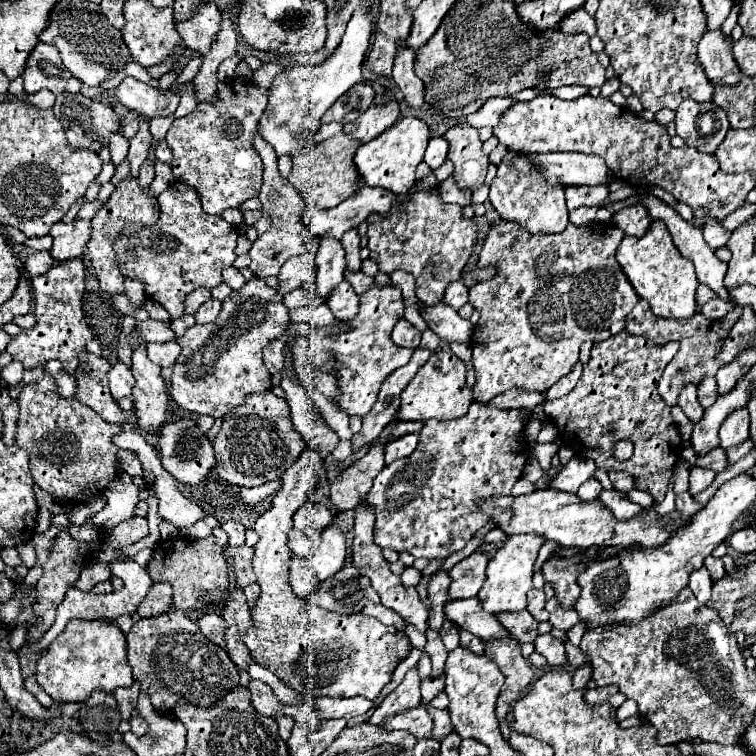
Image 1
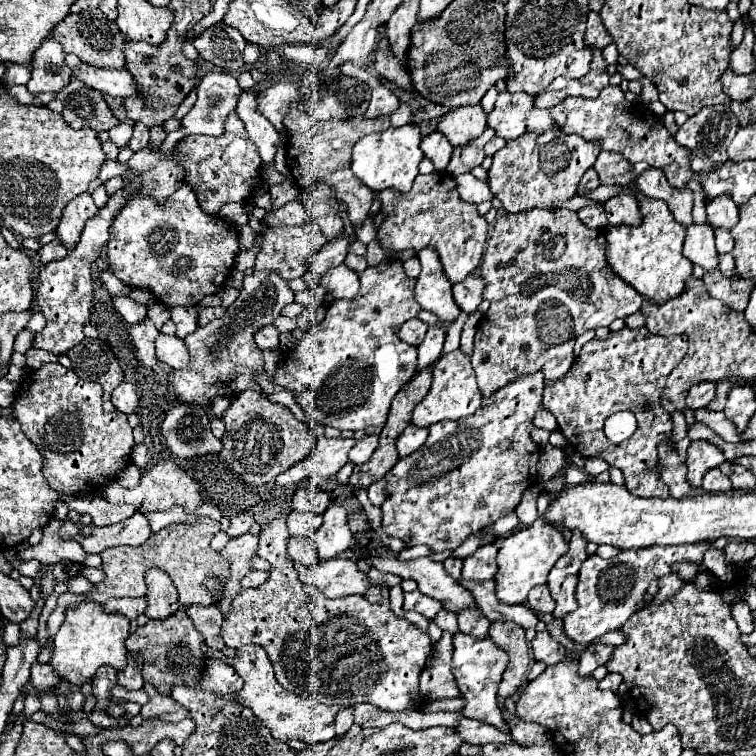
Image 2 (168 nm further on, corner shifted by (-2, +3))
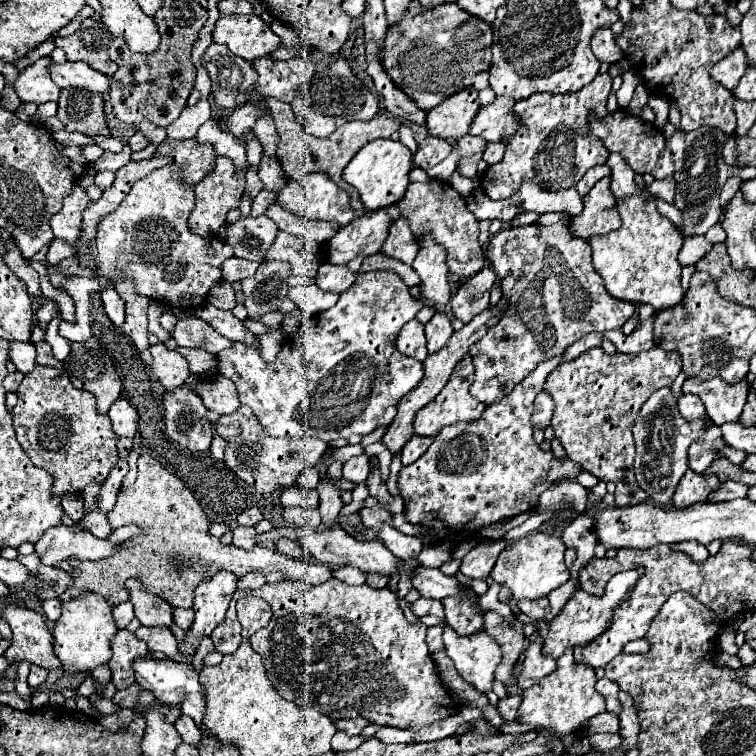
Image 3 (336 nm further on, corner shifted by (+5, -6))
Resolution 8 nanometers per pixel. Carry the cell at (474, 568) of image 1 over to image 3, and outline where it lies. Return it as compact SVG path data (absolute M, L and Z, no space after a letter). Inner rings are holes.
M491 539L491 541L483 541L477 547L473 547L461 561L461 573L473 579L487 579L495 559L499 557L499 553L507 547L505 539Z

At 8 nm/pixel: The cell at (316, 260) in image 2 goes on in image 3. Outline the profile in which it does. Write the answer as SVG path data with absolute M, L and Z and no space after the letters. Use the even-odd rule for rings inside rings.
M365 211L361 217L355 217L345 225L331 241L329 261L337 265L347 265L357 255L379 253L383 241L389 235L393 219L387 211Z

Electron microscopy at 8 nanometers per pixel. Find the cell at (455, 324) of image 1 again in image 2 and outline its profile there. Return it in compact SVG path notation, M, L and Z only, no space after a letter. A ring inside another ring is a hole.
M422 250L422 254L418 254L418 260L422 264L422 272L416 278L414 286L416 302L422 310L436 314L442 324L454 322L462 314L462 310L452 298L452 284L442 274L438 256L434 254L434 250Z

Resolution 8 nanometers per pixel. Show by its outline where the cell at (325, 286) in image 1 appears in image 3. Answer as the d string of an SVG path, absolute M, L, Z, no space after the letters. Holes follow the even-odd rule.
M309 173L303 179L287 181L287 185L279 193L279 205L287 211L293 211L297 215L307 215L309 219L319 221L337 221L343 225L349 225L355 213L351 211L351 197L345 189L339 189L327 173Z

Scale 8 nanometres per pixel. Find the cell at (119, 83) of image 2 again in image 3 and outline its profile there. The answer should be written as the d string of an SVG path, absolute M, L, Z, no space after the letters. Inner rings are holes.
M51 61L49 73L51 73L53 81L65 89L85 87L85 89L101 93L101 95L109 91L109 79L103 73L87 67L87 63L71 63L71 61L55 63L55 61Z

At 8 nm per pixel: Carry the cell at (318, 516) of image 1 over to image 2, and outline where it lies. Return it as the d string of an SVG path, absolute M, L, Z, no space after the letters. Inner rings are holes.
M298 488L292 500L292 510L296 512L314 512L324 514L330 506L330 496L318 488Z

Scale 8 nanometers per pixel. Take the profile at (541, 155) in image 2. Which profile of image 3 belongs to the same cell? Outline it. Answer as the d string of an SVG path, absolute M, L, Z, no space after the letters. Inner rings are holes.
M605 73L605 75L597 75L587 87L579 89L575 95L545 95L545 93L535 93L531 95L529 99L523 99L523 101L517 101L513 111L515 115L519 115L519 127L517 131L511 135L513 139L507 139L505 141L505 157L487 167L487 171L483 173L481 177L481 187L483 191L499 201L499 199L505 199L505 197L511 197L519 185L523 181L533 181L537 185L543 185L547 187L549 191L557 191L561 187L575 187L581 177L585 175L587 169L595 167L595 165L603 165L607 163L607 157L609 157L609 151L603 147L601 139L597 139L595 135L591 135L591 129L589 129L589 115L593 113L597 119L603 119L607 115L607 97L609 97L609 91L611 91L611 75Z

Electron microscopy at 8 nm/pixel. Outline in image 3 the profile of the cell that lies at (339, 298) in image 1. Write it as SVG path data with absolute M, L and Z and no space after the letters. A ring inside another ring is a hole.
M323 263L317 273L317 285L331 293L343 293L351 283L355 281L355 275L347 269L347 265L333 265Z

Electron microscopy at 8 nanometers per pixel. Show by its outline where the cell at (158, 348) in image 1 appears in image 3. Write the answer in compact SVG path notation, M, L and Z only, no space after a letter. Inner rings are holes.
M157 343L151 347L151 355L151 371L167 391L185 383L189 377L189 363L177 351L169 351L163 343Z

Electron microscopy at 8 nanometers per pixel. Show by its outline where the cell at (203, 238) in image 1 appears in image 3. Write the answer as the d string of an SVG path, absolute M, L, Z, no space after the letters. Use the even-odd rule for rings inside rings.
M175 163L151 171L147 177L137 181L123 203L99 223L95 239L97 269L99 275L103 275L107 281L113 281L117 275L133 277L139 295L177 305L183 311L193 311L195 307L205 303L209 289L221 281L221 265L225 259L233 257L233 251L219 237L199 237L191 233L187 219L195 205L195 185L183 183L179 173L181 169Z

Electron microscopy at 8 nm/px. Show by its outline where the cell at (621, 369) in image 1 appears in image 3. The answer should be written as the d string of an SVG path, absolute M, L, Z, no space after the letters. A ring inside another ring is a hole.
M653 347L635 355L607 355L603 349L589 349L577 359L561 363L547 377L545 389L555 401L555 413L551 419L555 437L565 447L569 459L575 459L575 463L601 481L617 485L615 503L619 507L647 501L647 495L643 495L633 473L635 443L631 439L631 427L639 407L649 399L649 395L671 385L679 371L681 359L677 351Z

